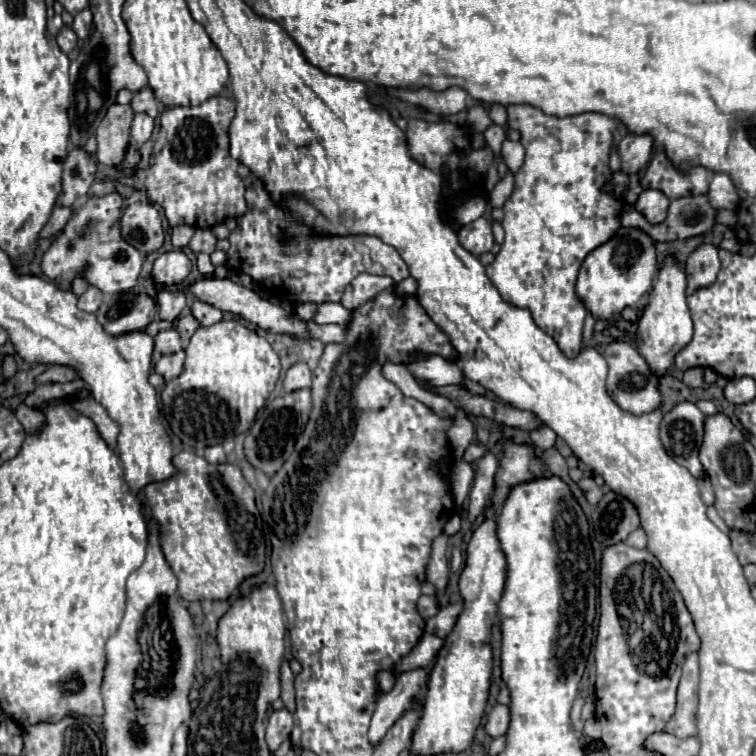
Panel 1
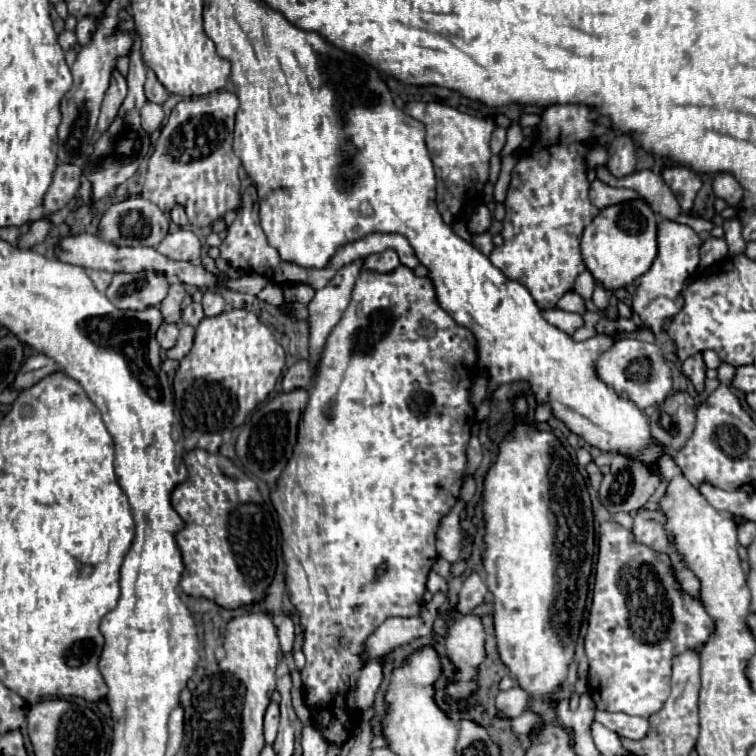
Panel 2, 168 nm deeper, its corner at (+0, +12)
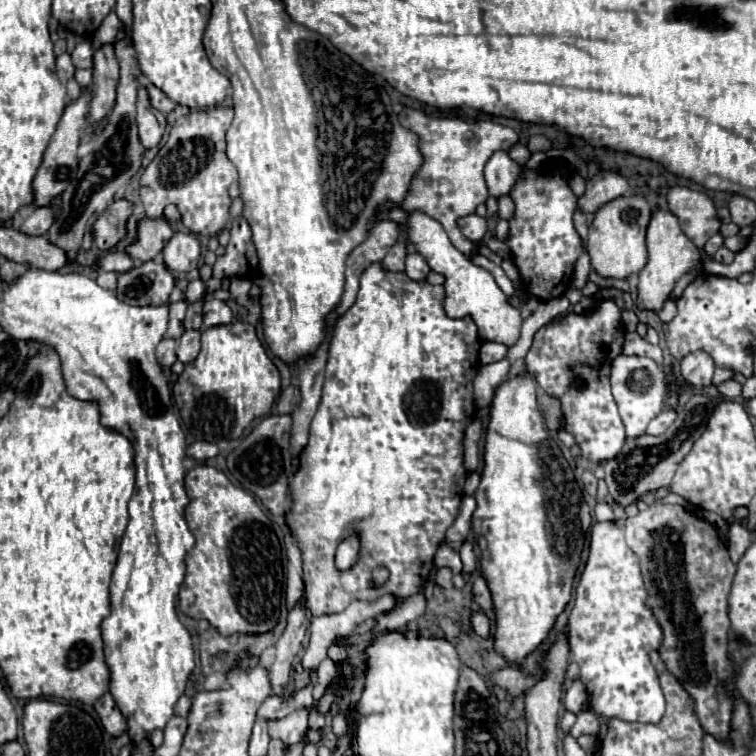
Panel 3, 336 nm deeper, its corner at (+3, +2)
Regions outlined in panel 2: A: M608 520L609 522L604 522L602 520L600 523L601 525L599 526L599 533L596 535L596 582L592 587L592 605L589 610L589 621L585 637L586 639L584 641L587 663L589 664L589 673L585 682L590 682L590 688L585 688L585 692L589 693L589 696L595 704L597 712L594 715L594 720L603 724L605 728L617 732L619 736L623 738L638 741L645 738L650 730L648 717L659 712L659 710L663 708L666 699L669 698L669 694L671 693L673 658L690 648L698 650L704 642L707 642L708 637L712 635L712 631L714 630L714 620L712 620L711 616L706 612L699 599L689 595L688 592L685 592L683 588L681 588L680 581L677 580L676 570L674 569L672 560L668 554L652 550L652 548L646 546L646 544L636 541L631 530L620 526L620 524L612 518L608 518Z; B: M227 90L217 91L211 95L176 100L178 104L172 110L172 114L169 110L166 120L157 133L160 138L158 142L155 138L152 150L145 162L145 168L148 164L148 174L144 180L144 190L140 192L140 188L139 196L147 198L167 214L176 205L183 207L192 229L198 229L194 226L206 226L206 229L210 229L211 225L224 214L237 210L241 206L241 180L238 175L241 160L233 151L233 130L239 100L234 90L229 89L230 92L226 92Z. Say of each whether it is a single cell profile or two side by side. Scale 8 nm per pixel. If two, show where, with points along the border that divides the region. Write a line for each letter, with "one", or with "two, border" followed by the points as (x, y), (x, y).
A: two, border (597, 711), (622, 711), (629, 715), (645, 716), (647, 718)
B: one

